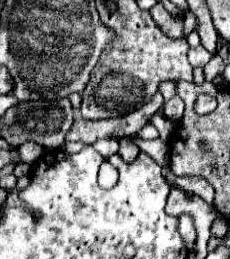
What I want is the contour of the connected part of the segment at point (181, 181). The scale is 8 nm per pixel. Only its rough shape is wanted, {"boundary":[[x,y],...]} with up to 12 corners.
{"boundary":[[163,167],[163,179],[185,191],[197,193],[214,205],[213,187],[195,175],[175,175]]}

